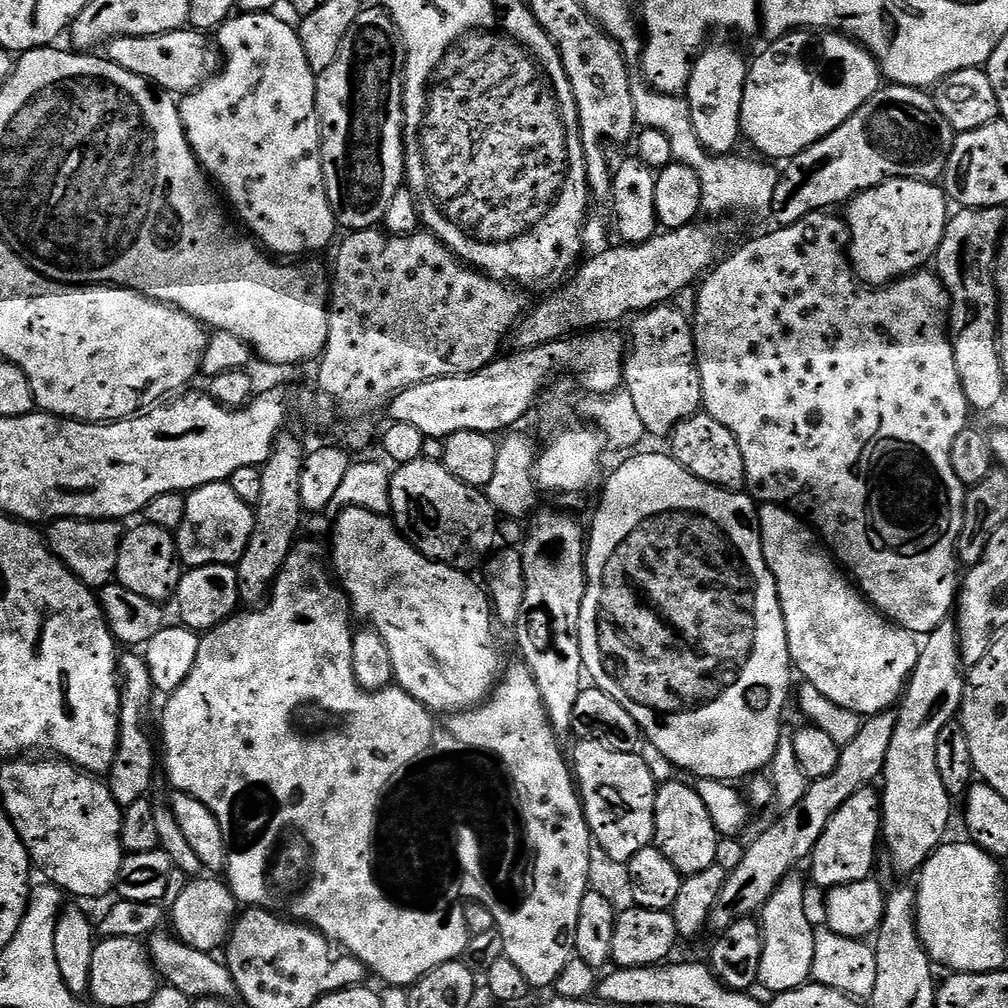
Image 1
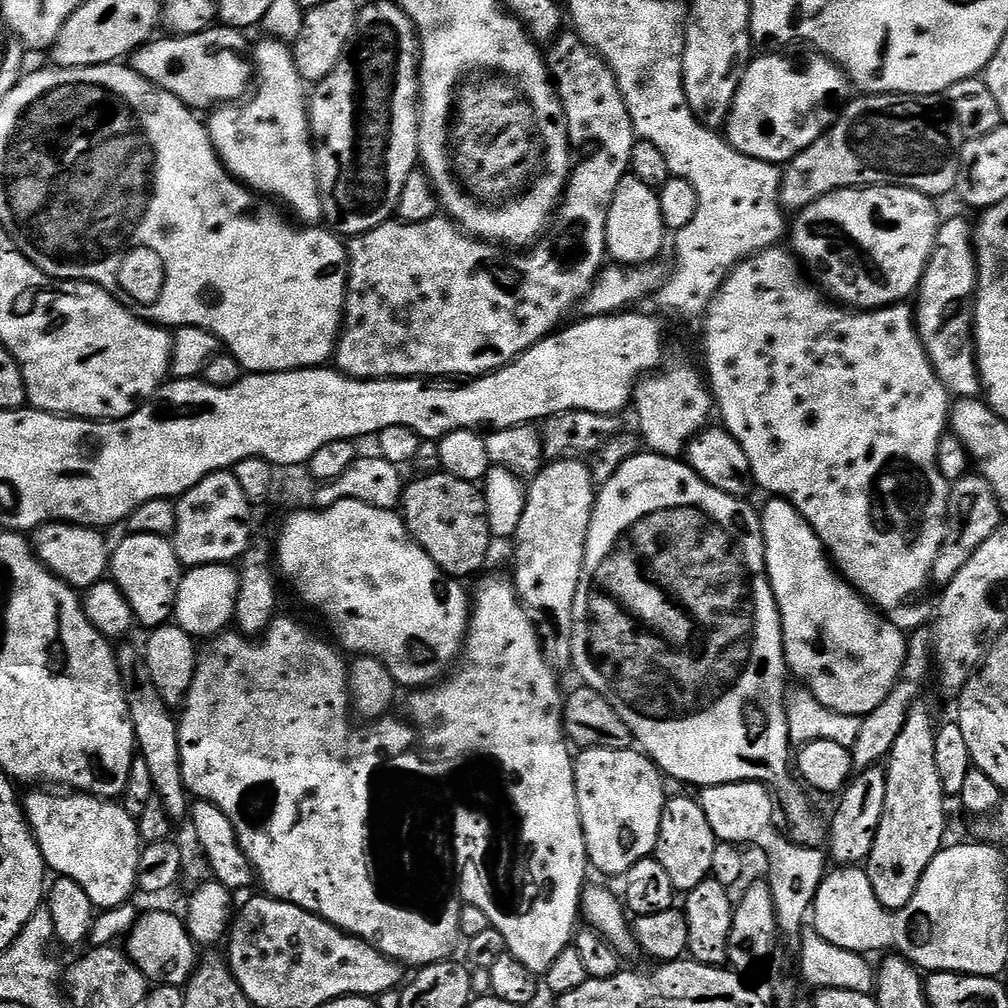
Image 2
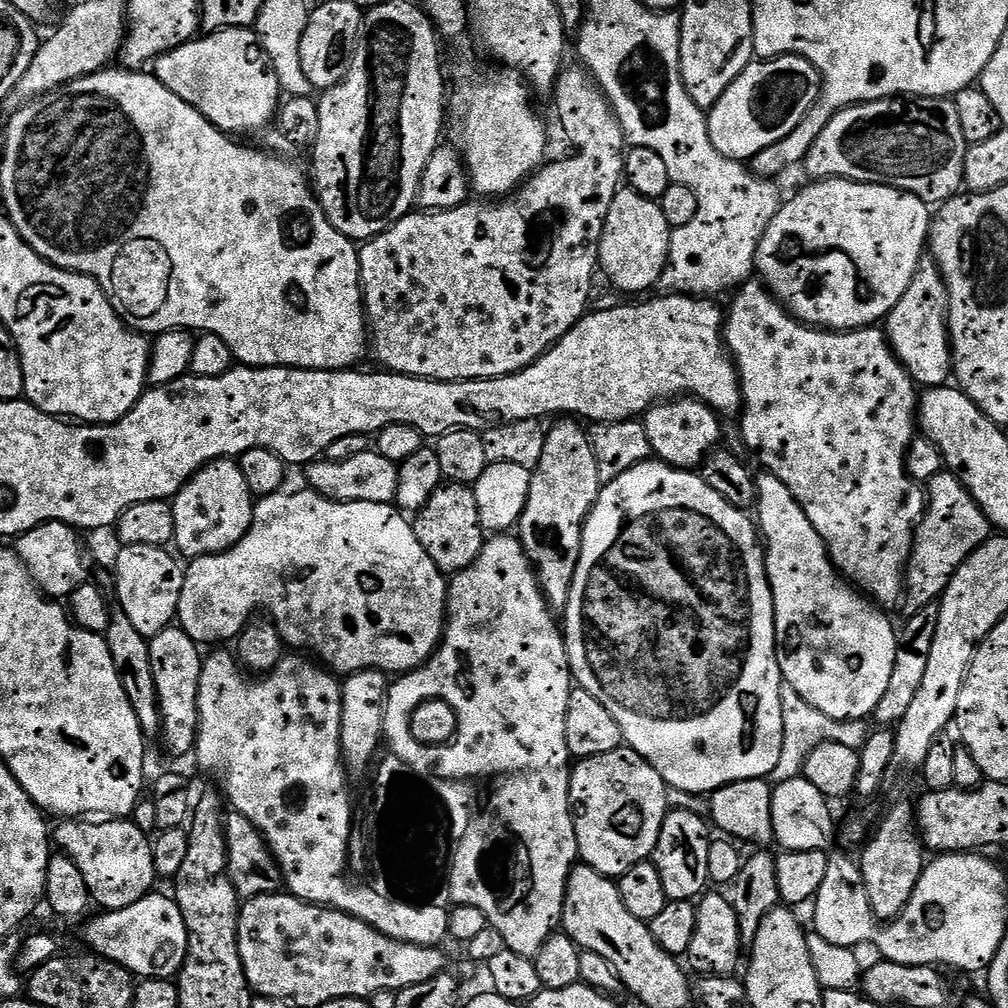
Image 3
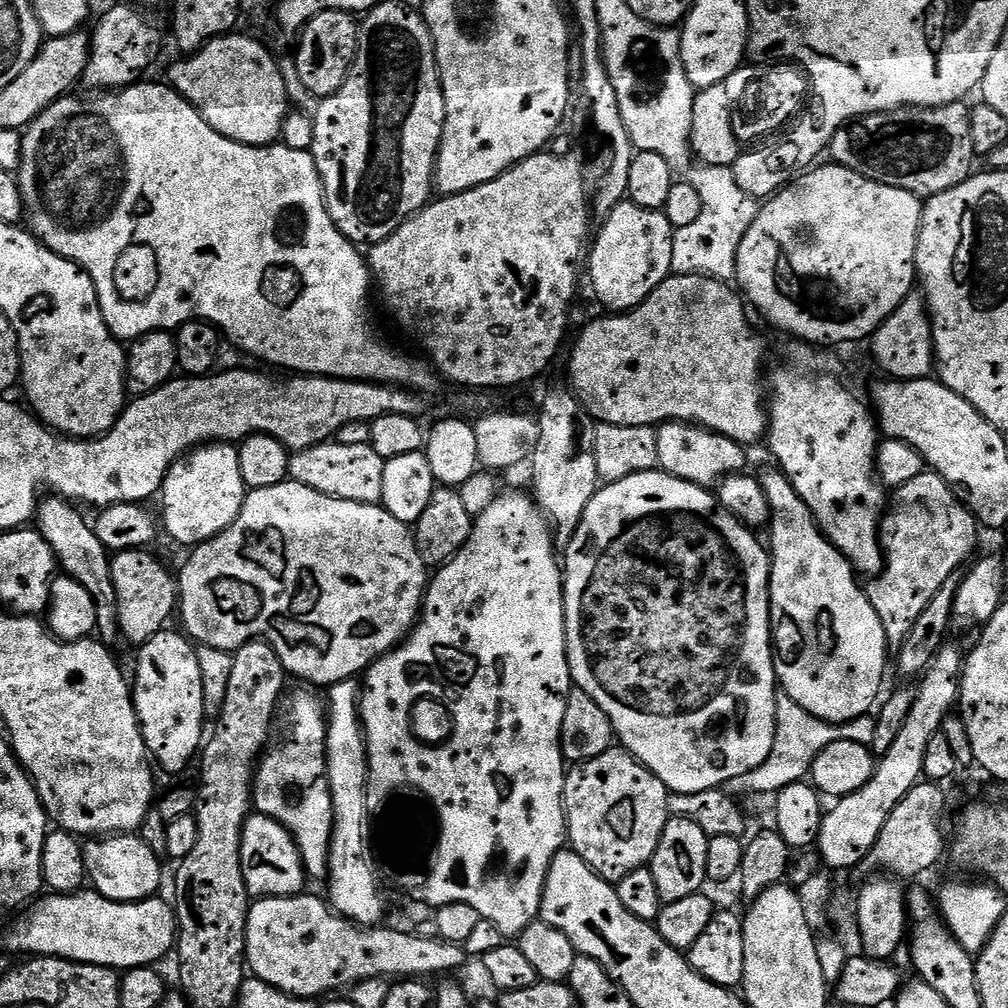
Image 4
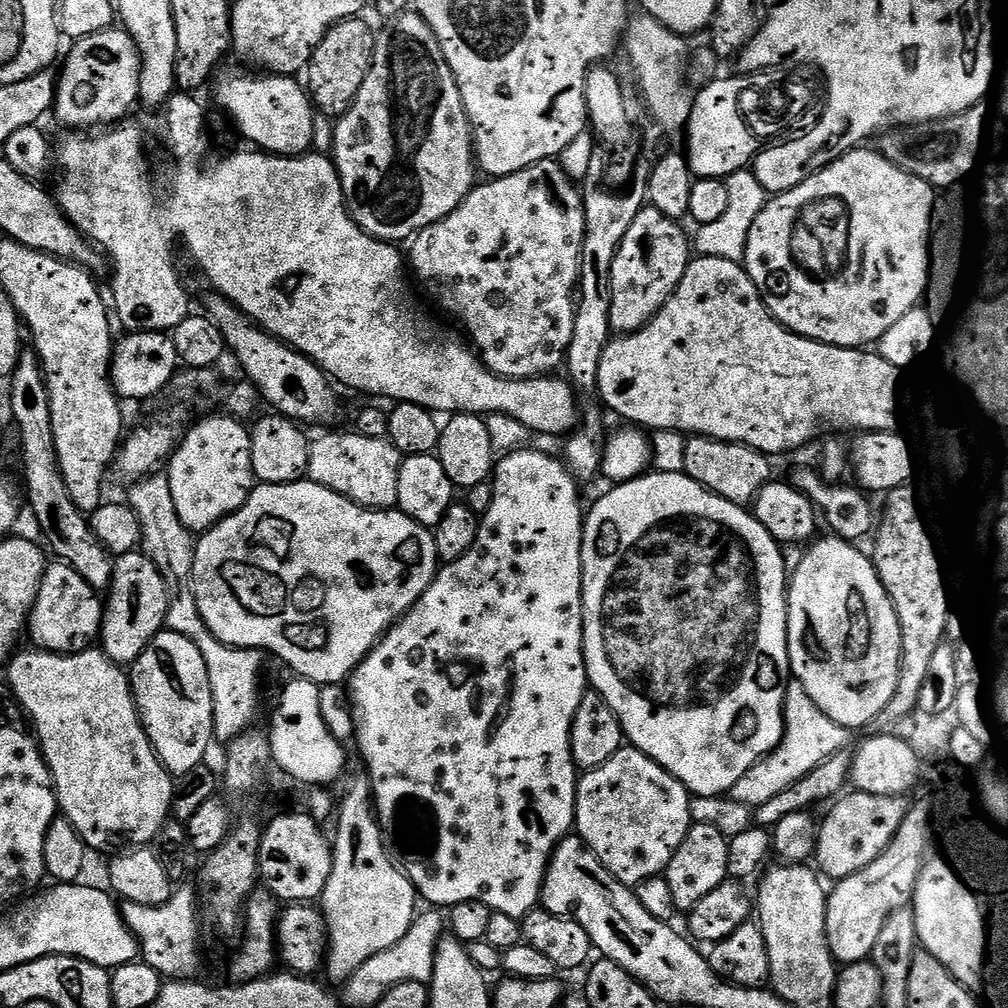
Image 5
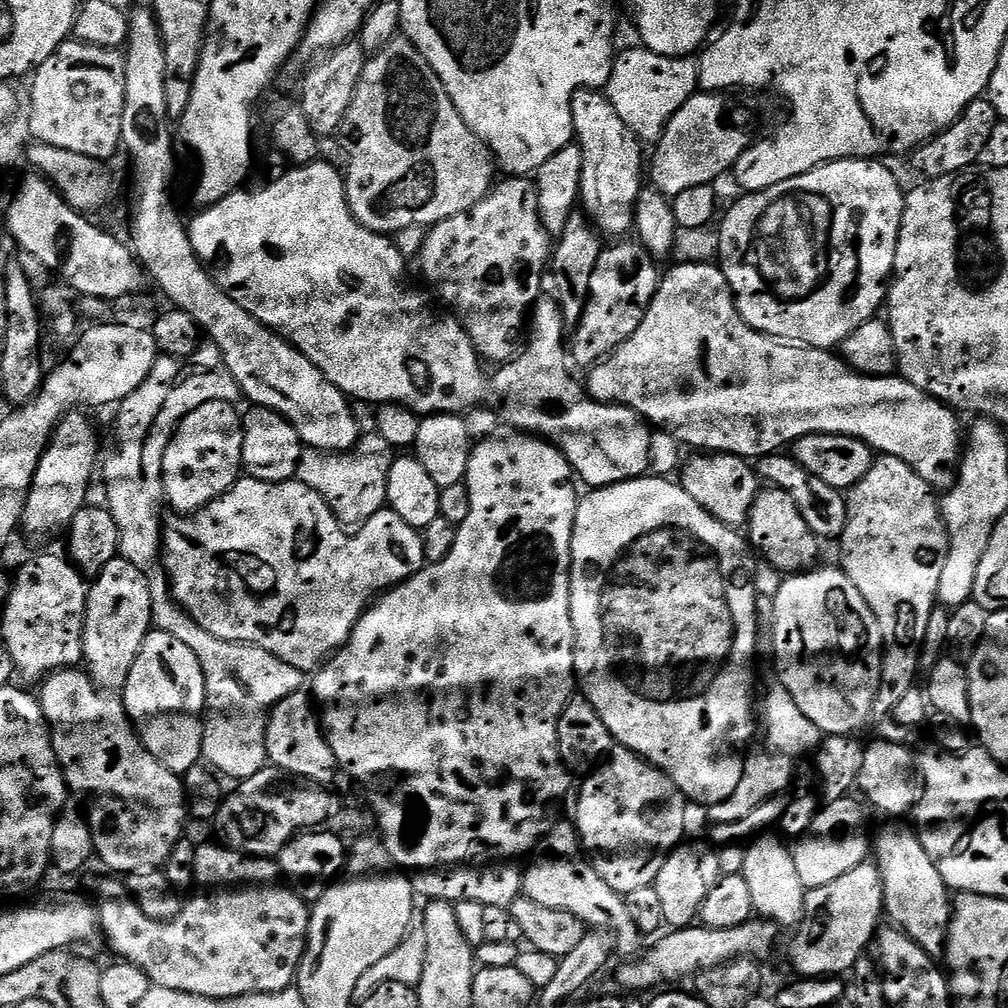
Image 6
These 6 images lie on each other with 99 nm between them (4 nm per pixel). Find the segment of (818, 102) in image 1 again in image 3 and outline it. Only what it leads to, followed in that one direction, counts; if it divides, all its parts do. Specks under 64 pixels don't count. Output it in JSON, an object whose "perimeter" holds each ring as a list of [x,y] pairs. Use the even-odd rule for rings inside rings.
{"perimeter":[[[778,56],[775,58],[765,59],[763,62],[753,62],[748,64],[730,86],[726,86],[726,94],[718,98],[718,102],[713,108],[707,109],[708,117],[708,134],[714,150],[722,154],[728,160],[739,160],[741,162],[751,162],[760,155],[775,149],[775,144],[779,140],[784,140],[800,123],[804,120],[804,115],[815,106],[816,100],[822,96],[822,81],[820,71],[806,58],[801,56]],[[784,68],[800,68],[800,84],[792,88],[790,104],[788,108],[780,108],[776,113],[776,124],[764,124],[760,116],[756,116],[756,109],[753,103],[753,96],[756,96],[756,88],[772,76],[772,72],[784,72]]]}

